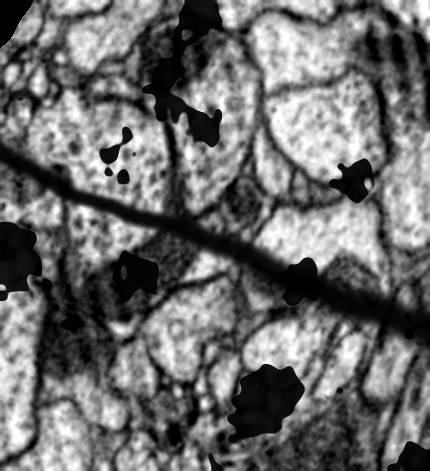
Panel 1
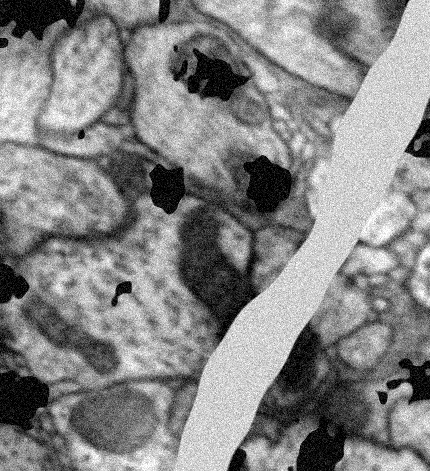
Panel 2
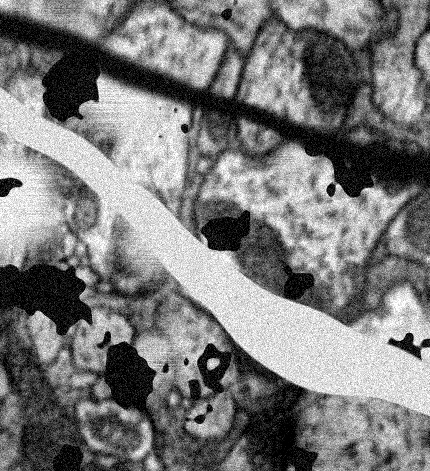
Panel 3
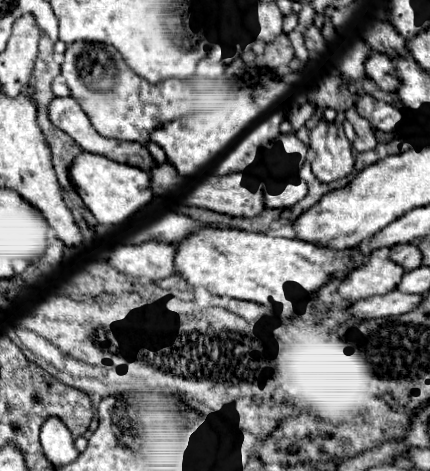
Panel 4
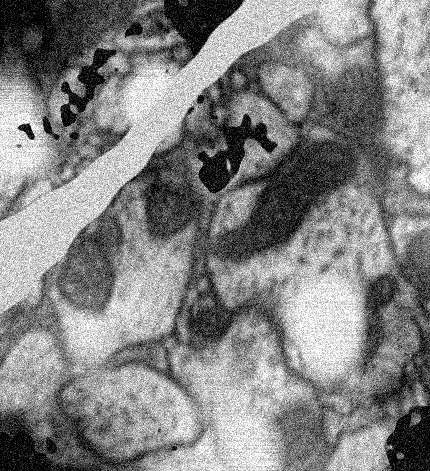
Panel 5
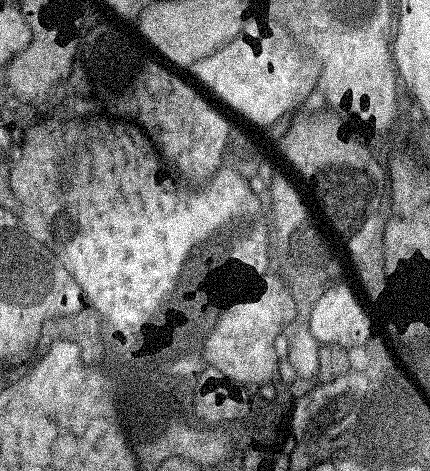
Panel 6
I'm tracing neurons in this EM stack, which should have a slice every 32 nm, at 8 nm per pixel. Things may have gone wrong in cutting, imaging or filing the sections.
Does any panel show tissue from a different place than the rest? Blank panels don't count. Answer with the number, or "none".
4

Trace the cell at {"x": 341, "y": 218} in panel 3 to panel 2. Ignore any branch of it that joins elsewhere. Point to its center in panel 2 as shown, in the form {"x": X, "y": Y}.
{"x": 169, "y": 294}

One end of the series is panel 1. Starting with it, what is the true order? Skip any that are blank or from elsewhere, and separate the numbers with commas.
1, 6, 5, 2, 3

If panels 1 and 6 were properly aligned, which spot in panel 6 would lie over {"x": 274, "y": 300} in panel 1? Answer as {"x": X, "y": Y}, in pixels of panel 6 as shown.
{"x": 320, "y": 277}

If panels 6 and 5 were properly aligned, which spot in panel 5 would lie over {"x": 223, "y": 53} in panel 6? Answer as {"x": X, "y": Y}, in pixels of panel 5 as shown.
{"x": 163, "y": 443}

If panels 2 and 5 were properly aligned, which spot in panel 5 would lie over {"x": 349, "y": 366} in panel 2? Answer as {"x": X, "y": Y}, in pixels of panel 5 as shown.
{"x": 311, "y": 103}

